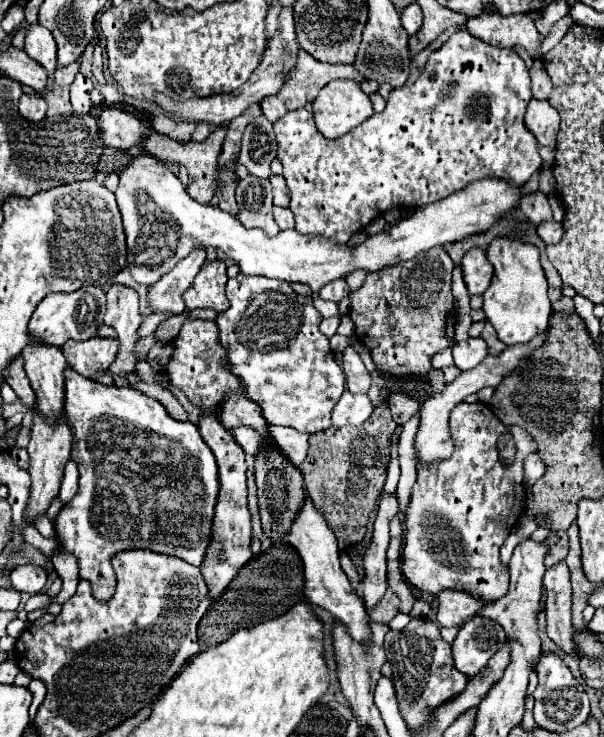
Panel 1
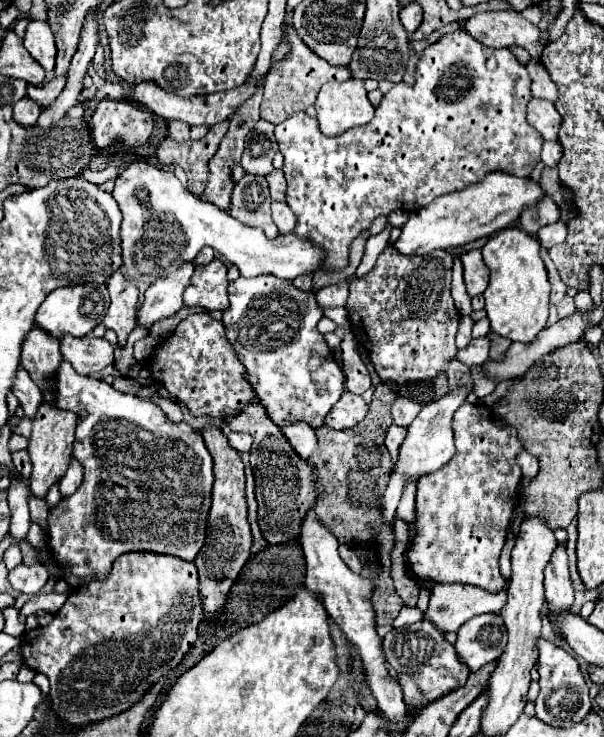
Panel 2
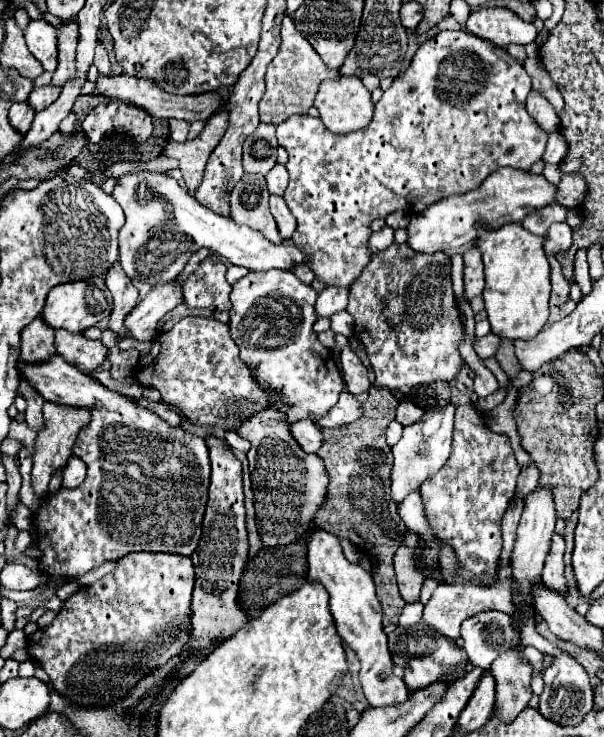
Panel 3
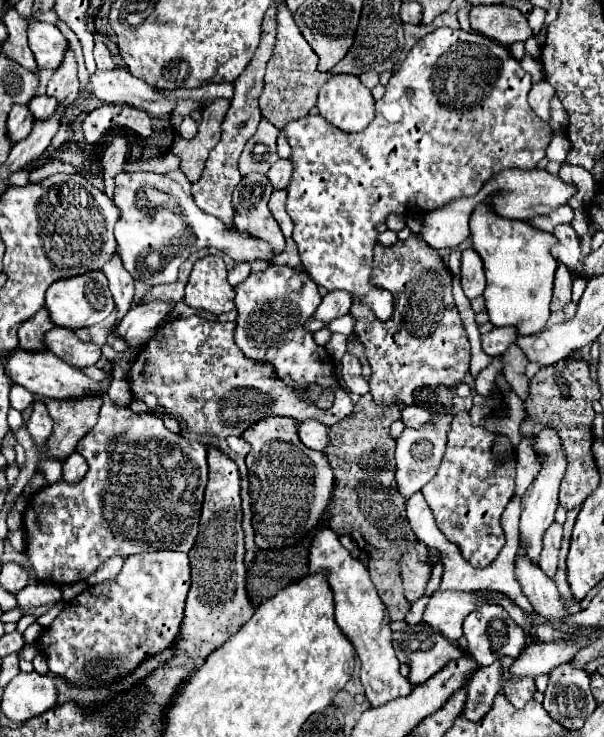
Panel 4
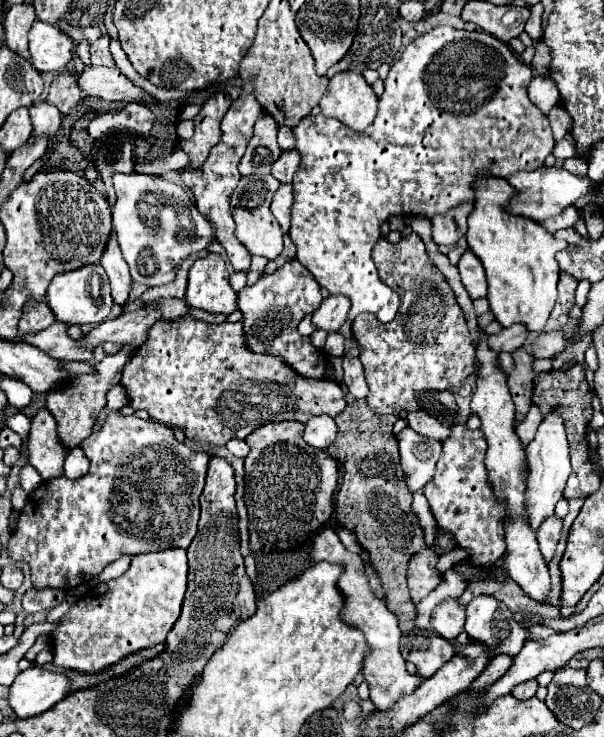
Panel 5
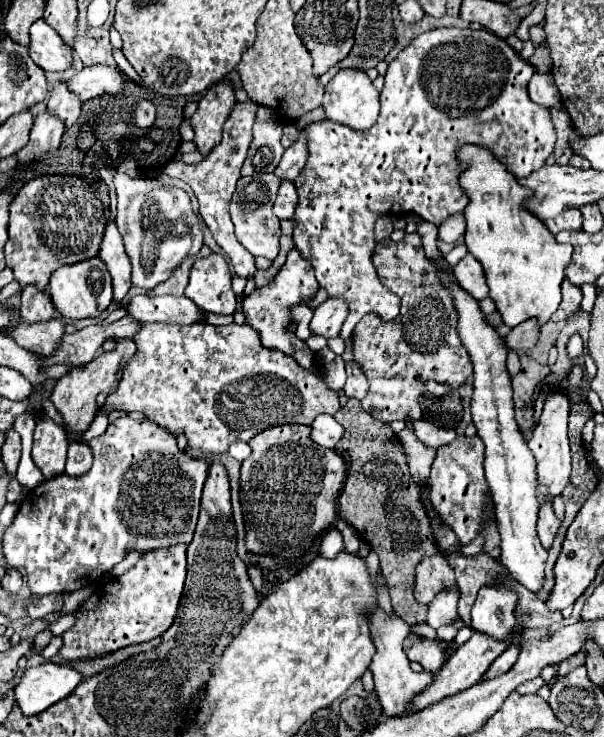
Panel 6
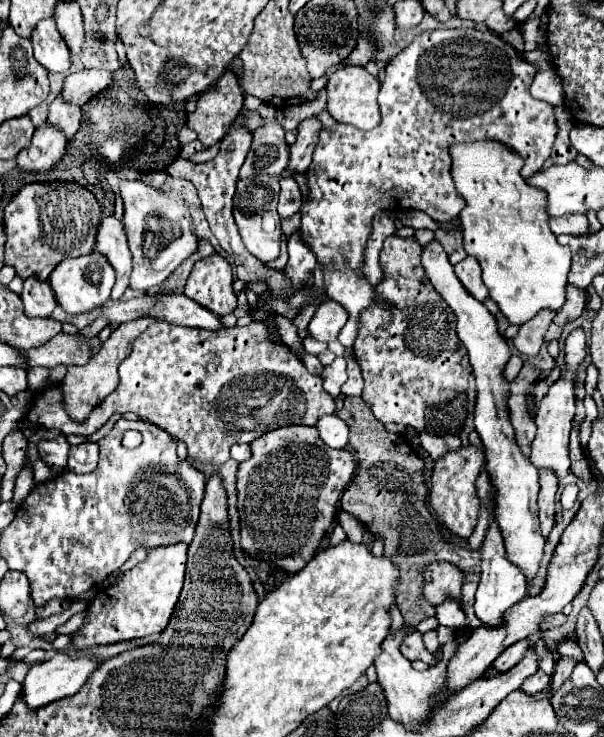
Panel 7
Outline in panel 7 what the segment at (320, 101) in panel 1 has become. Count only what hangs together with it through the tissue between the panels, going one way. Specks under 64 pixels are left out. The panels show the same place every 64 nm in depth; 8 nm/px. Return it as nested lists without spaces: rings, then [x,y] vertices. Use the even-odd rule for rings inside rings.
[[[346,66],[342,70],[336,70],[328,84],[326,84],[326,96],[328,96],[328,102],[326,102],[326,110],[330,112],[330,116],[336,120],[336,122],[342,122],[342,124],[350,124],[354,128],[360,128],[360,130],[372,130],[376,128],[376,124],[380,122],[380,108],[378,108],[378,90],[380,90],[380,84],[378,80],[366,72],[366,68],[360,68],[360,66]]]

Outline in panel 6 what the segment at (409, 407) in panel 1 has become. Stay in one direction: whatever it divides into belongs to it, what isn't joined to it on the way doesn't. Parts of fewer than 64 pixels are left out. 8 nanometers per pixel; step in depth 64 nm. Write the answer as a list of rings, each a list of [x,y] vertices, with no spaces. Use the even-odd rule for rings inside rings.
[[[420,418],[420,420],[414,420],[412,422],[412,430],[416,432],[416,436],[428,444],[430,448],[440,448],[442,444],[448,444],[456,438],[456,432],[454,430],[444,430],[444,428],[438,428],[434,426],[432,422]]]

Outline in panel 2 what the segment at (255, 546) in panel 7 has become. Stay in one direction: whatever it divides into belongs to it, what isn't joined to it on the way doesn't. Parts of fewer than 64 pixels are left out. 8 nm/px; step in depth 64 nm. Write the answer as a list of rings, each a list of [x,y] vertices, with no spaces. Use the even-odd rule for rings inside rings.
[[[260,402],[248,404],[244,410],[240,410],[236,416],[232,416],[226,426],[236,432],[248,432],[254,436],[252,454],[250,454],[250,466],[256,478],[256,500],[258,500],[258,522],[262,528],[262,534],[268,544],[280,544],[290,542],[298,536],[300,522],[306,516],[308,508],[316,502],[316,490],[314,490],[314,474],[312,468],[304,460],[292,452],[288,440],[284,440],[284,434],[276,424],[268,420],[268,414],[264,408],[260,408]]]

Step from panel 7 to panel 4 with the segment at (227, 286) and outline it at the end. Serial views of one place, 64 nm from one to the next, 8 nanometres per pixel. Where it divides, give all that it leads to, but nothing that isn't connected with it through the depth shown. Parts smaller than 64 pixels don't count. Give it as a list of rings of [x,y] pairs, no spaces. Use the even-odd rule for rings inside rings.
[[[208,254],[194,264],[186,284],[184,302],[190,308],[202,308],[212,314],[234,310],[234,288],[226,280],[226,264],[220,256]]]

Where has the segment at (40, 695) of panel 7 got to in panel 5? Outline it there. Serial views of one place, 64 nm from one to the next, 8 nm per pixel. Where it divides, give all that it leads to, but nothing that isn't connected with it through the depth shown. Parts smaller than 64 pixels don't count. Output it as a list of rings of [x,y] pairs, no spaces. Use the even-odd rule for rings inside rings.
[[[32,666],[16,676],[8,692],[8,706],[16,718],[30,718],[50,710],[68,694],[70,680],[64,674]]]

